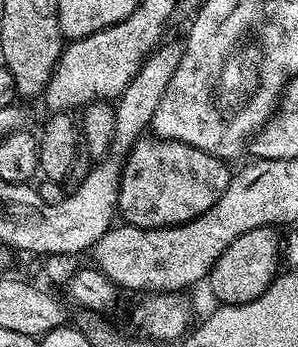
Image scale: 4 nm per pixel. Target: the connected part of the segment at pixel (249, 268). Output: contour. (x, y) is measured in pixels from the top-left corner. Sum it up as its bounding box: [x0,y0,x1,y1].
[206,227,282,305]

